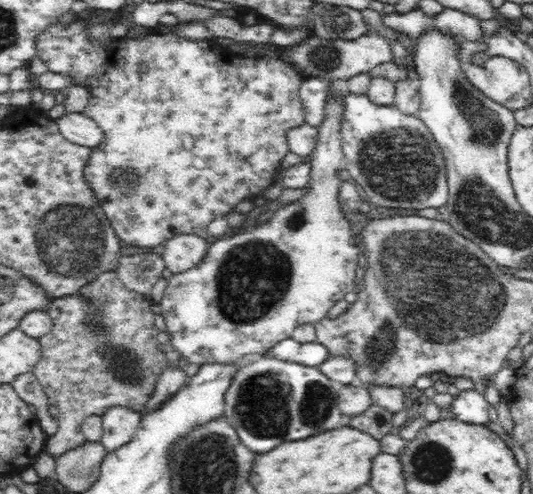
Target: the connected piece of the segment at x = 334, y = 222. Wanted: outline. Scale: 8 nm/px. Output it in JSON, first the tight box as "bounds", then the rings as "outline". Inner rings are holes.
{"bounds":[160,80,360,365],"outline":[[[328,80],[330,86],[334,87],[334,94],[330,94],[330,98],[326,98],[325,102],[325,118],[322,118],[321,125],[318,126],[319,135],[317,138],[316,148],[310,155],[310,190],[304,198],[300,198],[294,204],[282,206],[280,210],[276,210],[276,214],[270,218],[270,222],[266,224],[258,224],[256,228],[244,232],[244,234],[236,234],[230,238],[222,238],[216,240],[207,248],[203,261],[199,262],[190,270],[185,270],[180,274],[175,274],[172,278],[167,279],[168,283],[164,295],[162,295],[162,302],[160,308],[162,309],[162,317],[166,322],[166,332],[170,334],[172,346],[188,360],[194,364],[222,364],[232,365],[237,363],[240,358],[247,354],[266,354],[267,350],[276,345],[277,342],[292,337],[294,330],[302,324],[316,323],[322,321],[327,317],[328,311],[338,302],[344,299],[349,292],[356,292],[356,283],[352,282],[356,278],[356,266],[358,266],[358,256],[360,256],[360,248],[356,244],[356,232],[354,228],[346,222],[340,202],[338,202],[338,190],[340,190],[340,180],[338,180],[338,168],[340,168],[340,160],[344,160],[343,149],[341,148],[341,118],[342,118],[342,102],[343,94],[339,94],[339,89],[343,90],[344,86],[338,80]]]}

